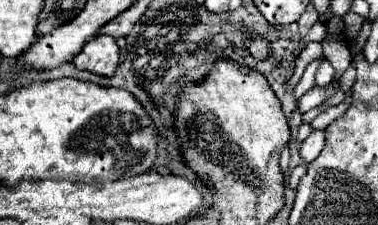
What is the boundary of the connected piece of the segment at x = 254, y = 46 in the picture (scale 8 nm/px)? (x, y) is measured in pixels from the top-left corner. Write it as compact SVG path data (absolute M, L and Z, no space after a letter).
M259 35L249 37L249 39L245 39L245 45L255 59L267 59L269 57L269 41L263 37L259 37Z

